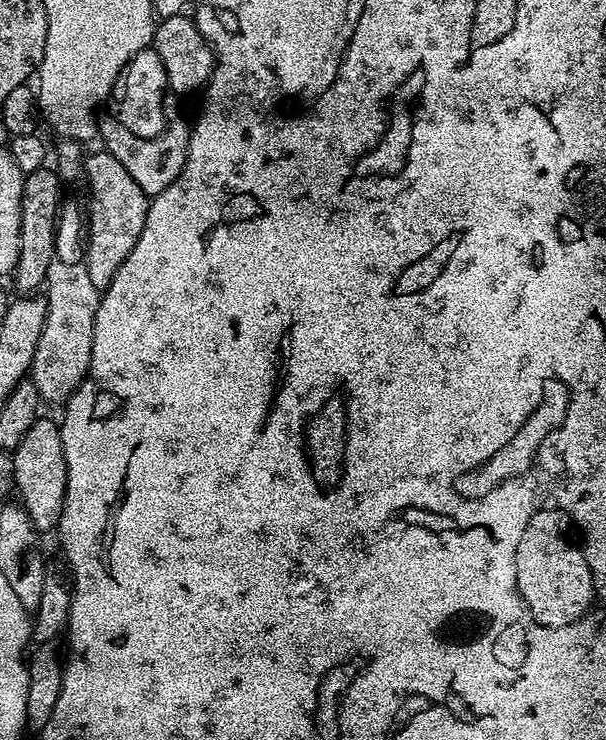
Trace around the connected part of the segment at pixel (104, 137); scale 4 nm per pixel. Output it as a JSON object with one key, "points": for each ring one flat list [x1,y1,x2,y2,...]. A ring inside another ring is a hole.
{"points":[[169,115,164,132,154,138,140,138,126,130,113,118,101,119,98,124,98,140,103,151,110,153,118,162,122,162,123,168,130,173,130,178,142,186,142,190,148,197,162,194,178,174,182,174,182,166,186,166,186,154,190,146,190,134,192,133,189,121,180,116]]}

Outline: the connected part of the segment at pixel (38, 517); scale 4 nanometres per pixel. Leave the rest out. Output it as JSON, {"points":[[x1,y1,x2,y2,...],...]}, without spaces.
{"points":[[36,419,34,426,26,430,26,438,22,438,22,442,11,453,16,479,15,491,30,522,34,522,37,532,41,534,47,534,51,528,53,531,59,525,66,494,66,454,62,450,60,426,55,419,44,419]]}

